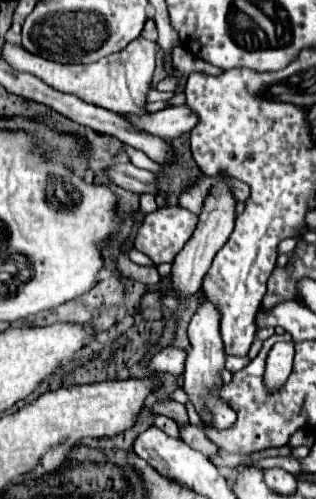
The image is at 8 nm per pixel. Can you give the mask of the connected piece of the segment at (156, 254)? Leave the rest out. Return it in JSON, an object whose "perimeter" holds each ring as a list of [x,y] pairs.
{"perimeter":[[[164,207],[146,215],[134,247],[148,255],[154,265],[172,263],[196,229],[198,217],[182,207]]]}

